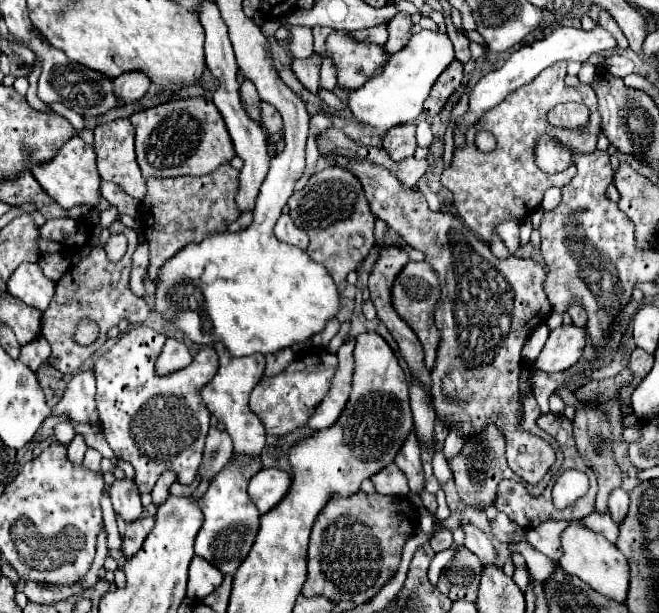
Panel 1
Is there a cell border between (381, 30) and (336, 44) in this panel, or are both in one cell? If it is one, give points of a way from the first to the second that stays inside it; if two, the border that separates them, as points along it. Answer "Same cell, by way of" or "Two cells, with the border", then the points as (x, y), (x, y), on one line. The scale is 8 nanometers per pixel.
Two cells, with the border (350, 32), (351, 37), (355, 41), (383, 46)

